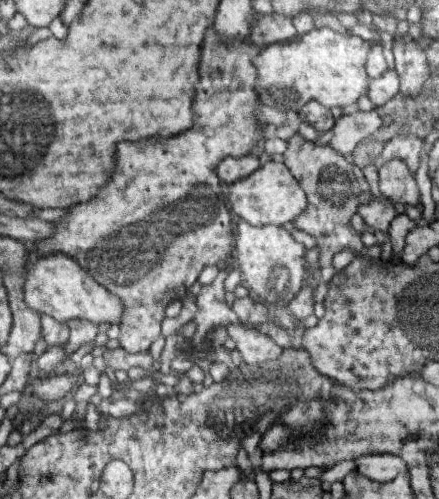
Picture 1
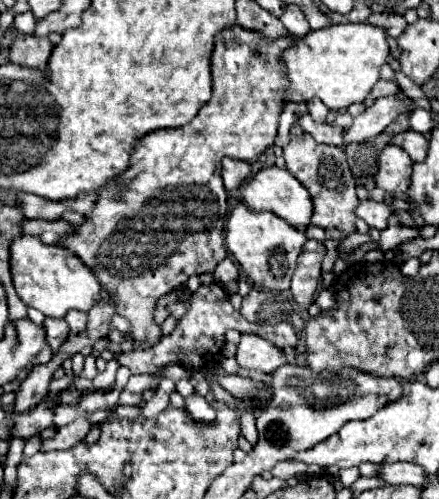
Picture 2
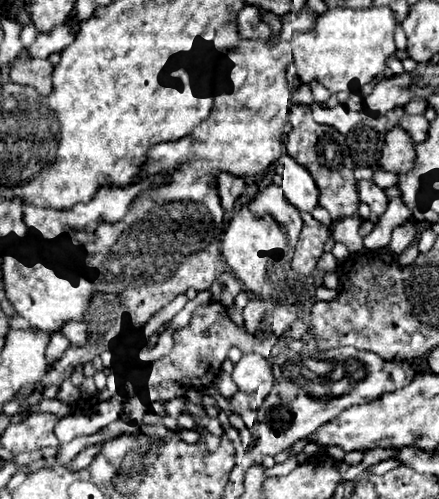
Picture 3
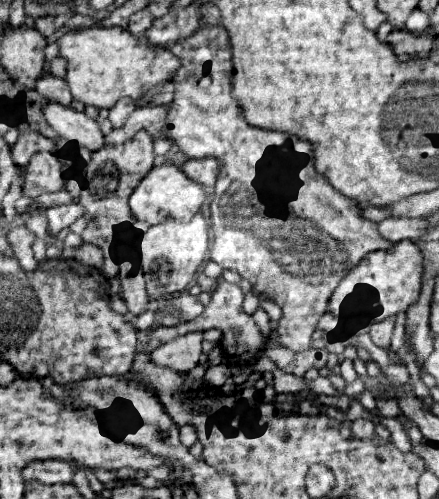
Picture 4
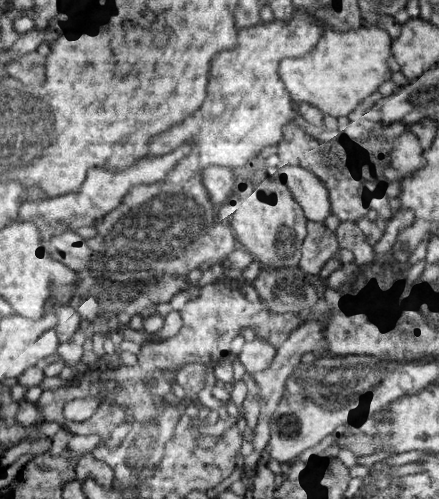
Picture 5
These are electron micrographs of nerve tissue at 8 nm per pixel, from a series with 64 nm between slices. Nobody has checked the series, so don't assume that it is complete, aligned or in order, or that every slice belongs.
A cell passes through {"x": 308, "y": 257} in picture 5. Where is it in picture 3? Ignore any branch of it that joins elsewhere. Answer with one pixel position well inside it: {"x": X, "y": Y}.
{"x": 309, "y": 248}

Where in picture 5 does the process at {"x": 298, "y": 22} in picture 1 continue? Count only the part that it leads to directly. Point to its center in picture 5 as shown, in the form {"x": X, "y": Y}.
{"x": 283, "y": 9}

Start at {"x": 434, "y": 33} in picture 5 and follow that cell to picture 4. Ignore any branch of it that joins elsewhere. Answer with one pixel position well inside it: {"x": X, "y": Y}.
{"x": 22, "y": 51}

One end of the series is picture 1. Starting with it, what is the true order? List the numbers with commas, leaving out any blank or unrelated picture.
1, 4, 2, 3, 5

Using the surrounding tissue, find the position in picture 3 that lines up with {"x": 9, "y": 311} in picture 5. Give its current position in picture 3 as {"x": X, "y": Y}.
{"x": 17, "y": 320}

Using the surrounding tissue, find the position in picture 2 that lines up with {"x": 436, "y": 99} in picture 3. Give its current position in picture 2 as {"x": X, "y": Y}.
{"x": 435, "y": 115}

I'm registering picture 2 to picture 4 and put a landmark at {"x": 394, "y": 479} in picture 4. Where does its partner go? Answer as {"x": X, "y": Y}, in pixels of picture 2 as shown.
{"x": 44, "y": 479}

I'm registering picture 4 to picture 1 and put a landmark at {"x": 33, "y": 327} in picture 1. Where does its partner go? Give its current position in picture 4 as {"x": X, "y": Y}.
{"x": 405, "y": 327}

